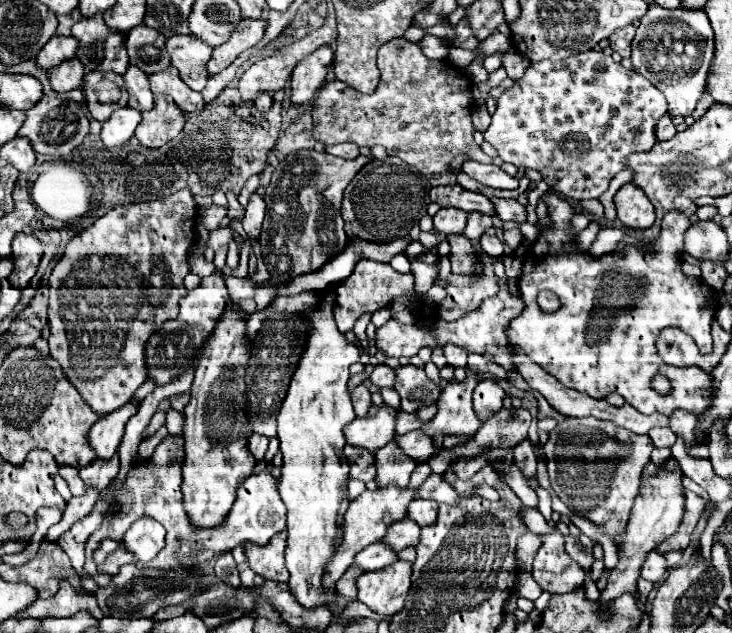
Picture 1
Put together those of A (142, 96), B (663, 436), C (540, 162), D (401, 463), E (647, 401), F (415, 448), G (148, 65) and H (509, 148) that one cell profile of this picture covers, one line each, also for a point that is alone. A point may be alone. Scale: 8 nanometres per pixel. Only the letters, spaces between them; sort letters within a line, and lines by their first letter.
A
B
C H
D
E
F
G

